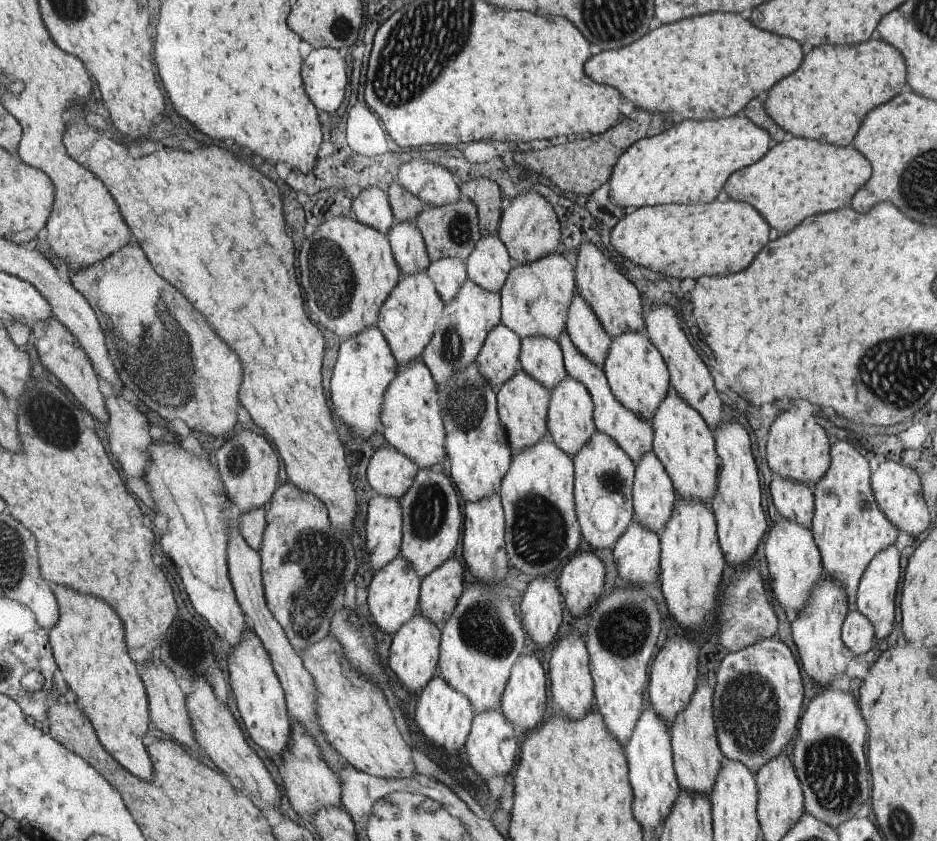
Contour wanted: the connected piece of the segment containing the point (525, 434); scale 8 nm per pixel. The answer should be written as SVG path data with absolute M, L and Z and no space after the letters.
M522 368L499 390L499 417L506 429L513 457L546 438L546 412L550 392Z

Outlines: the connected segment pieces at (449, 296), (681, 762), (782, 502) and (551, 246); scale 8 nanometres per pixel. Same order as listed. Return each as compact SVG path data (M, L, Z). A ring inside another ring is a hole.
M446 257L432 261L426 274L433 280L444 304L452 302L468 280L466 263L458 257Z
M701 682L698 688L695 688L695 694L692 695L691 702L682 711L679 712L676 720L671 726L671 745L674 749L675 773L679 779L679 785L682 791L689 793L699 793L700 795L711 795L716 781L719 778L719 772L722 771L723 751L719 747L718 732L714 720L714 689L710 688L707 683Z
M774 474L770 483L772 504L779 515L810 529L814 516L814 495L811 486Z
M533 188L527 194L522 193L515 199L510 199L508 208L501 211L497 235L507 245L512 261L525 265L559 252L560 234L563 234L560 227L552 205Z

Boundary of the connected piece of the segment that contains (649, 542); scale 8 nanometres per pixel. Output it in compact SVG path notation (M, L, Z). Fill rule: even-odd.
M632 522L613 548L615 570L624 580L624 583L643 588L645 584L652 584L658 580L658 556L661 556L660 543L661 540L658 540L658 536L652 534L650 529L639 522Z

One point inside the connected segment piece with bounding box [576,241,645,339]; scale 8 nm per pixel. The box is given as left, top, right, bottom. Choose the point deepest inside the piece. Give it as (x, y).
(615, 300)

